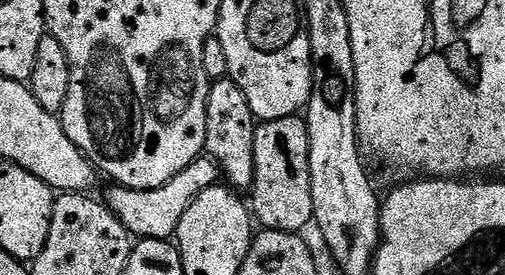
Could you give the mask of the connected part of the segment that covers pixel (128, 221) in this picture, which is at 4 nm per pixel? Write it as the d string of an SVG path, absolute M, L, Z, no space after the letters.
M201 155L197 157L186 171L178 171L170 183L162 183L157 189L127 189L119 183L113 184L112 190L106 196L106 204L109 211L119 218L120 222L128 228L128 232L137 238L158 239L166 241L175 238L178 231L178 223L182 223L182 215L190 211L190 203L202 195L210 186L221 180L219 161L213 160L211 156Z

